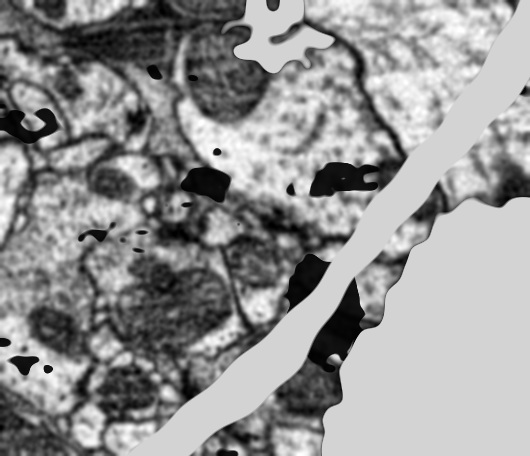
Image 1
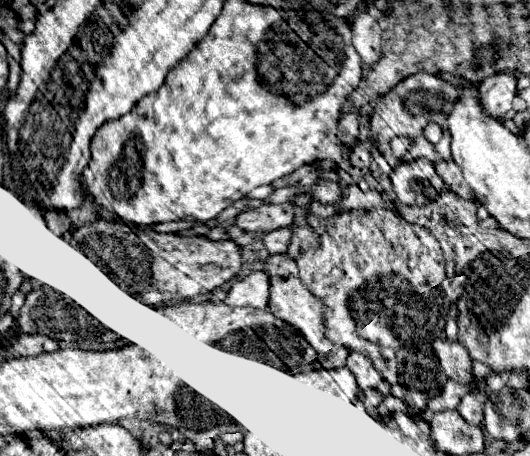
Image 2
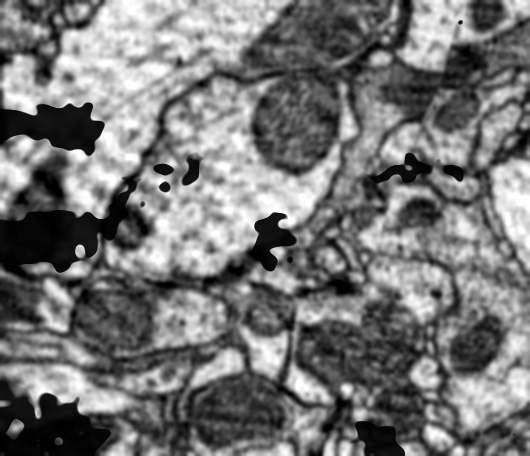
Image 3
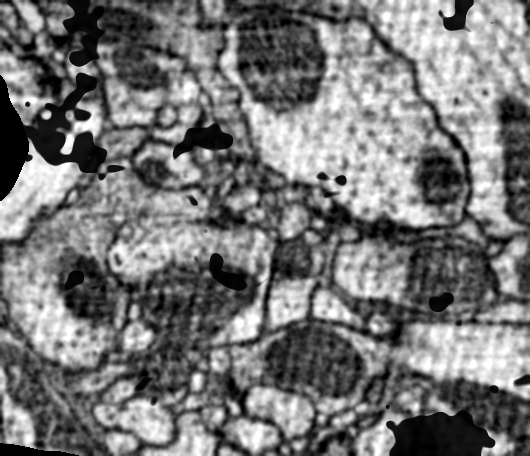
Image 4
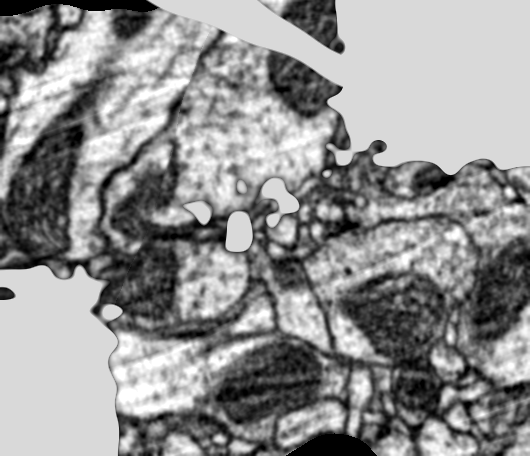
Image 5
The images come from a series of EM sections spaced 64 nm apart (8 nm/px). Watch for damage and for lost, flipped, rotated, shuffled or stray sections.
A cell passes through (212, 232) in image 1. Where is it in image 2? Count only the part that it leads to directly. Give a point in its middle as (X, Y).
(264, 218)

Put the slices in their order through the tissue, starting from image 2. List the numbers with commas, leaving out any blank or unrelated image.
2, 5, 4, 3, 1

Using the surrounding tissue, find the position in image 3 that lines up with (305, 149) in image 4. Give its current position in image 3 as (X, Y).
(269, 204)

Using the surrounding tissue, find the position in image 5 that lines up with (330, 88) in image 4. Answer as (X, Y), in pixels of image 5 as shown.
(257, 93)

